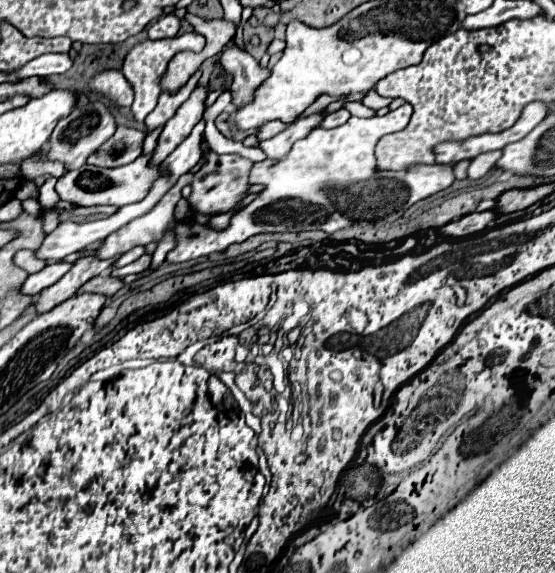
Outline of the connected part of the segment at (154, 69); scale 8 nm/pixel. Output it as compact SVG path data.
M188 31L188 33L182 33L182 35L176 35L172 39L160 39L160 41L144 41L144 43L138 43L136 47L132 47L132 51L126 55L126 59L123 59L122 71L125 77L128 77L134 85L134 101L132 104L132 113L134 113L134 119L136 121L144 121L146 115L156 107L156 101L158 101L158 95L160 95L160 87L158 87L158 81L168 65L168 61L178 53L178 51L194 51L194 53L200 53L206 45L206 39L204 35L196 33L196 31Z

